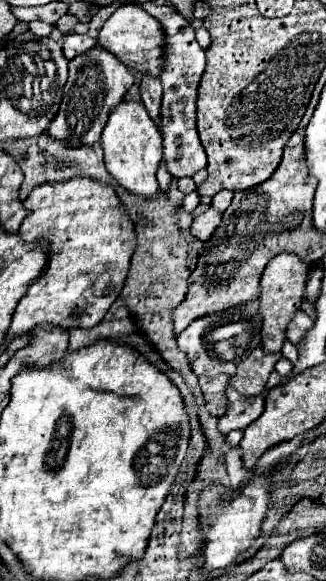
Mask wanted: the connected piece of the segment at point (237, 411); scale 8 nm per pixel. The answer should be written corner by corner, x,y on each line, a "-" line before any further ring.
228,387
226,397
230,401
228,409
226,409
224,417
218,417
218,427
220,427
222,435
228,435
230,431
236,431
236,429
244,431
264,411
264,397
262,395
244,397
244,395
236,393
232,387

